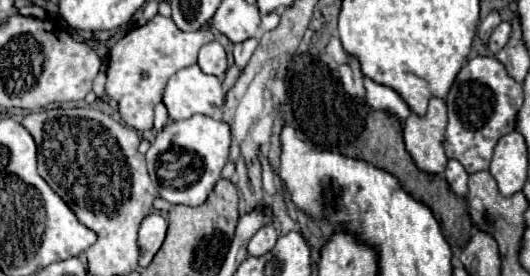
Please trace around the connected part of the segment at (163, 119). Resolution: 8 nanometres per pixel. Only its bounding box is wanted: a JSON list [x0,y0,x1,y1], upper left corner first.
[154,102,169,130]

